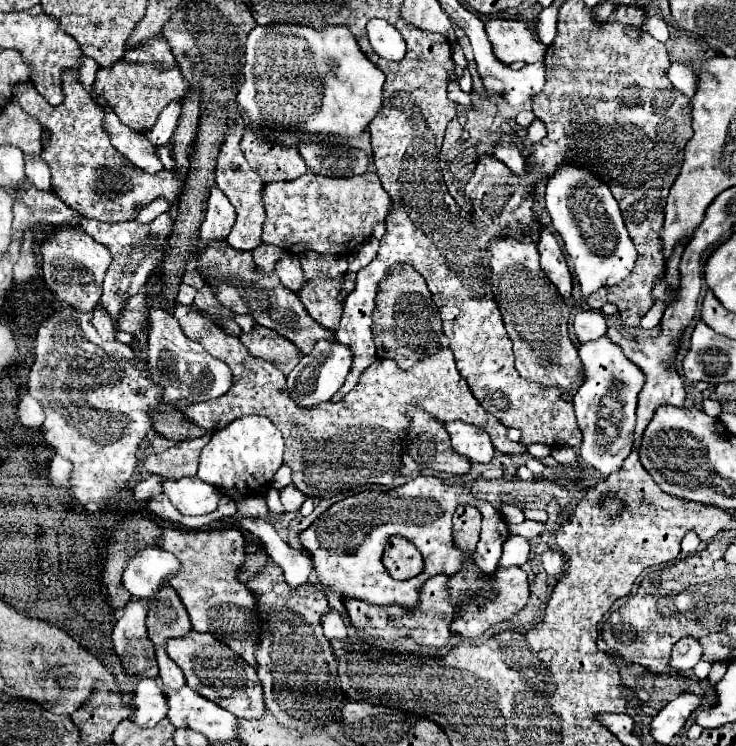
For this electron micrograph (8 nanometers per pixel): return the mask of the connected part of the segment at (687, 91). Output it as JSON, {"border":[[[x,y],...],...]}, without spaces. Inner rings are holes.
{"border":[[[671,64],[667,74],[669,74],[671,84],[673,84],[677,90],[681,90],[685,96],[693,98],[693,94],[697,92],[697,76],[693,74],[693,68],[691,68],[691,66]]]}

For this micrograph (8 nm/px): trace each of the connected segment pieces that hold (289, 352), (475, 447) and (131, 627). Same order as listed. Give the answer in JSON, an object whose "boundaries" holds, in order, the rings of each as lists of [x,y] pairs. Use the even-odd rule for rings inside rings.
{"boundaries":[[[[255,324],[251,328],[251,332],[241,332],[239,340],[247,346],[249,352],[253,352],[251,356],[269,360],[269,362],[289,362],[291,358],[295,358],[299,354],[299,350],[295,348],[293,342],[289,342],[285,336]]],[[[449,422],[445,424],[447,434],[451,436],[451,446],[461,456],[469,458],[471,462],[491,462],[495,456],[495,448],[489,440],[489,434],[481,428],[475,428],[465,422]]],[[[149,600],[129,602],[111,634],[113,650],[121,658],[121,666],[135,678],[157,678],[155,650],[145,626],[147,608]]]]}

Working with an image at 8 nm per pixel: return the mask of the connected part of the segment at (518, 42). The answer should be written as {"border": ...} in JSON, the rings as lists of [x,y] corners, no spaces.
{"border":[[[487,20],[489,42],[499,62],[509,66],[511,62],[541,62],[545,58],[547,46],[543,46],[525,22],[517,20]]]}

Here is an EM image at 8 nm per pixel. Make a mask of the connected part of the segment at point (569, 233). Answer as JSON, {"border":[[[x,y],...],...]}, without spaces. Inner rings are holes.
{"border":[[[563,162],[547,184],[545,202],[553,228],[565,242],[565,250],[575,266],[575,276],[585,294],[601,286],[619,284],[633,270],[637,252],[623,224],[619,204],[603,180],[571,162]]]}

